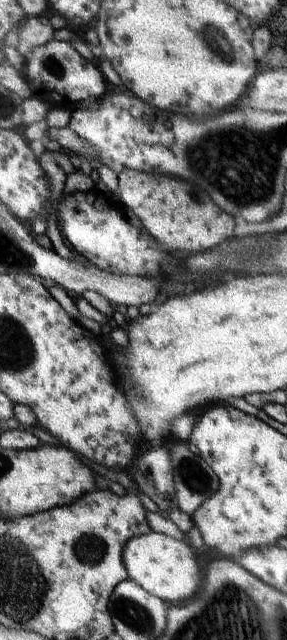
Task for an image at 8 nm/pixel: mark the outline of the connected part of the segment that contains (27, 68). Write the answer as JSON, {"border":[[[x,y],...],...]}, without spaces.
{"border":[[[48,41],[44,46],[34,47],[24,57],[22,76],[34,97],[47,102],[51,106],[66,107],[79,101],[100,100],[104,95],[104,79],[101,69],[88,62],[67,42]]]}

